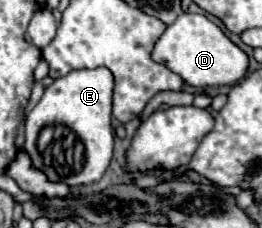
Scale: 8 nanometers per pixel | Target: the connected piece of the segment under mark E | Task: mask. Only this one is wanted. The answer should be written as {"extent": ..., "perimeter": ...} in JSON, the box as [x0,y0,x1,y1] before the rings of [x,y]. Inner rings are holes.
{"extent":[24,68,114,186],"perimeter":[[[92,68],[92,70],[72,70],[70,74],[56,78],[42,94],[40,102],[30,110],[26,116],[26,142],[24,150],[32,160],[32,168],[44,172],[50,182],[64,182],[68,186],[82,186],[82,184],[94,184],[102,178],[106,172],[110,160],[112,160],[112,146],[114,146],[114,130],[112,130],[112,88],[114,78],[108,68]],[[44,126],[68,126],[72,128],[80,142],[84,144],[84,160],[82,164],[78,158],[74,158],[70,166],[70,174],[58,174],[54,168],[46,166],[42,162],[42,156],[36,150],[38,132]]]}

